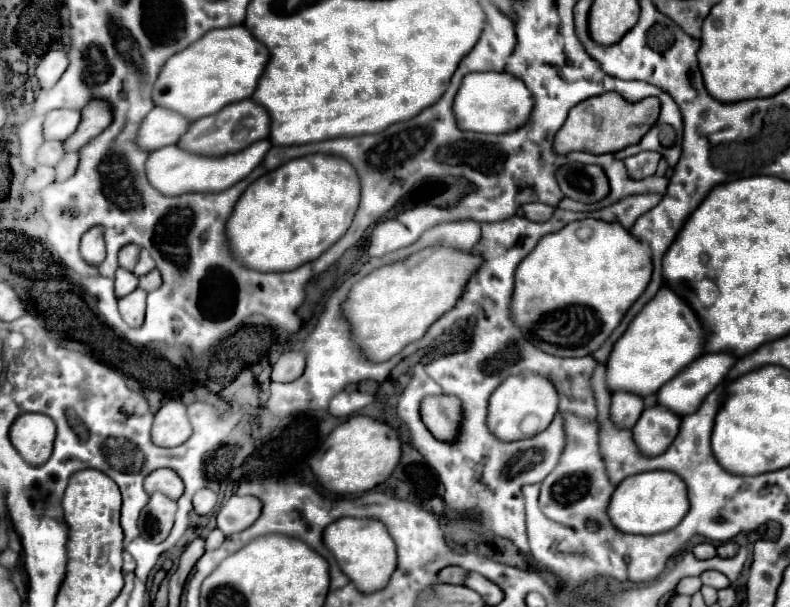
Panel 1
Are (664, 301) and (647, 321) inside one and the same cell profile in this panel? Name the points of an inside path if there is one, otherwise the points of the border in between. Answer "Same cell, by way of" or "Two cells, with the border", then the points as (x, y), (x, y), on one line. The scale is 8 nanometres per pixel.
Same cell, by way of (656, 311)

